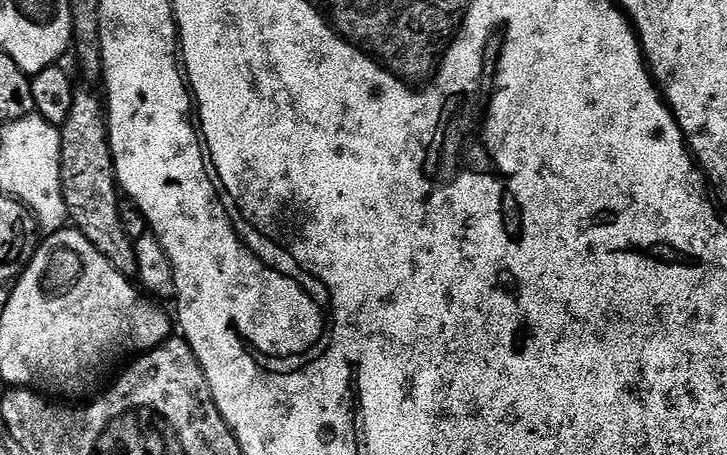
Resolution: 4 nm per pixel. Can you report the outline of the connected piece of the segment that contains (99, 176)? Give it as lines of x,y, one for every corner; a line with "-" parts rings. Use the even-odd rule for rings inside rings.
77,87
70,115
60,129
60,181
62,194
68,207
71,227
82,235
118,270
118,274
129,278
136,276
138,258
135,243
122,230
120,217
121,193
116,182
116,167
112,161
112,151
108,145
108,122
106,108
101,97
86,89

